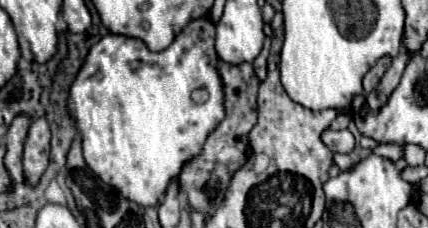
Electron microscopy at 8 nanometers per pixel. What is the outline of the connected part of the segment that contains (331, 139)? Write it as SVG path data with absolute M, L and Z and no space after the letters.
M327 128L323 134L321 134L321 140L325 142L325 146L331 150L331 152L351 152L353 146L355 146L355 138L349 130L331 130Z

